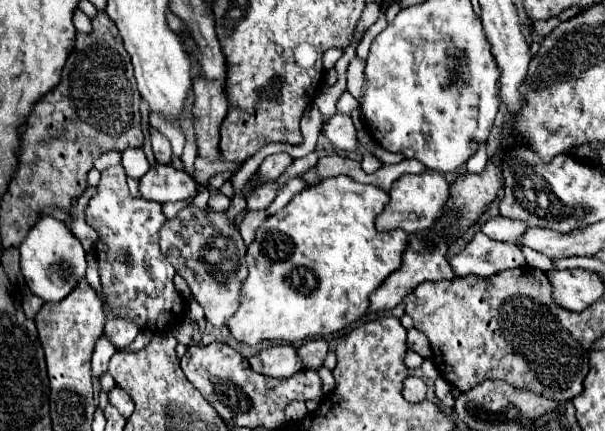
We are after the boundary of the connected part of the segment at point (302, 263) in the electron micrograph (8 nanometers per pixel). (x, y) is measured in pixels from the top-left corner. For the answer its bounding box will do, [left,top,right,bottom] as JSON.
[227,175,407,347]

